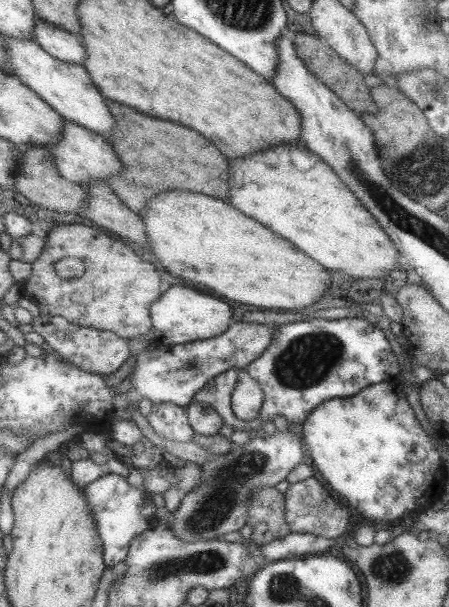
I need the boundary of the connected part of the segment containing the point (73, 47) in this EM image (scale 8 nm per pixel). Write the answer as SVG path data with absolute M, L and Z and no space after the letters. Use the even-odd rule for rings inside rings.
M38 19L33 28L35 42L48 54L64 61L84 65L86 52L82 39L62 27Z

